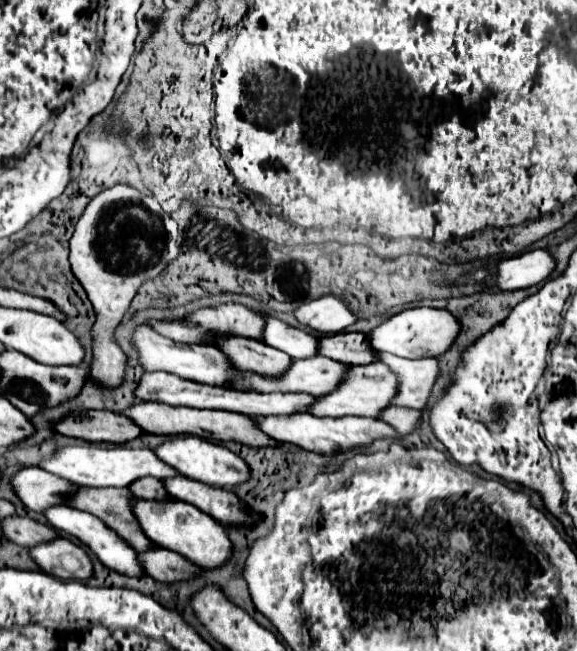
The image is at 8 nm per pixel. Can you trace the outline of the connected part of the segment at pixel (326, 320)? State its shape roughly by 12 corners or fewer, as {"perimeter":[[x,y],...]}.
{"perimeter":[[331,295],[301,303],[293,315],[323,335],[357,317]]}

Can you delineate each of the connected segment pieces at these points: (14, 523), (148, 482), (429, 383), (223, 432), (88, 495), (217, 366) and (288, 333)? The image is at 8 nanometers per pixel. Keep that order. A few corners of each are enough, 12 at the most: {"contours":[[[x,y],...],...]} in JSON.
{"contours":[[[29,517],[1,521],[9,541],[37,547],[59,537],[47,525]],[[143,477],[131,485],[141,499],[171,501],[159,479]],[[439,359],[379,361],[399,377],[397,407],[423,409],[439,375]],[[163,403],[125,411],[155,435],[205,439],[279,447],[249,415]],[[79,487],[69,505],[99,517],[137,551],[157,547],[129,489]],[[151,327],[133,345],[147,371],[233,389],[241,375],[217,347],[177,343]],[[267,317],[265,343],[293,359],[317,357],[319,337]]]}

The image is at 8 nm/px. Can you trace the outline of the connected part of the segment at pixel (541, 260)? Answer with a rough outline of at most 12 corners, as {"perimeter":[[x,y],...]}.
{"perimeter":[[547,249],[503,259],[497,291],[545,281],[557,267]]}

